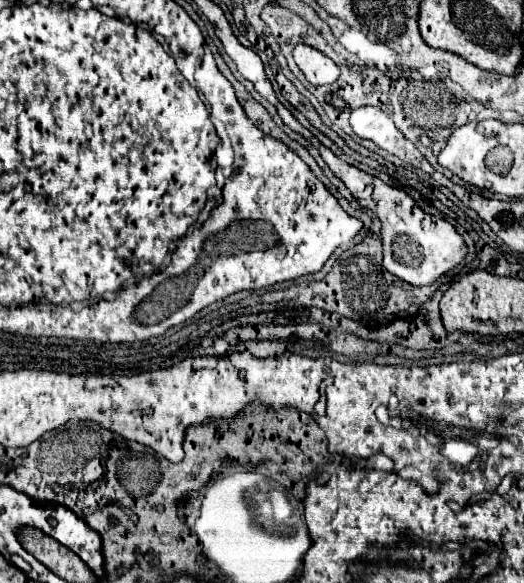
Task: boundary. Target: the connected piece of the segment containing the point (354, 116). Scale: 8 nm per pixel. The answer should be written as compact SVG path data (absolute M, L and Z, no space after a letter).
M363 106L363 108L353 110L349 118L351 130L359 138L367 138L375 142L379 148L387 150L389 154L401 158L403 162L415 168L423 168L425 172L429 172L435 178L435 170L425 160L425 156L411 142L407 142L407 138L395 128L393 120L385 112L381 112L381 116L379 112L381 108L375 108L375 106Z

